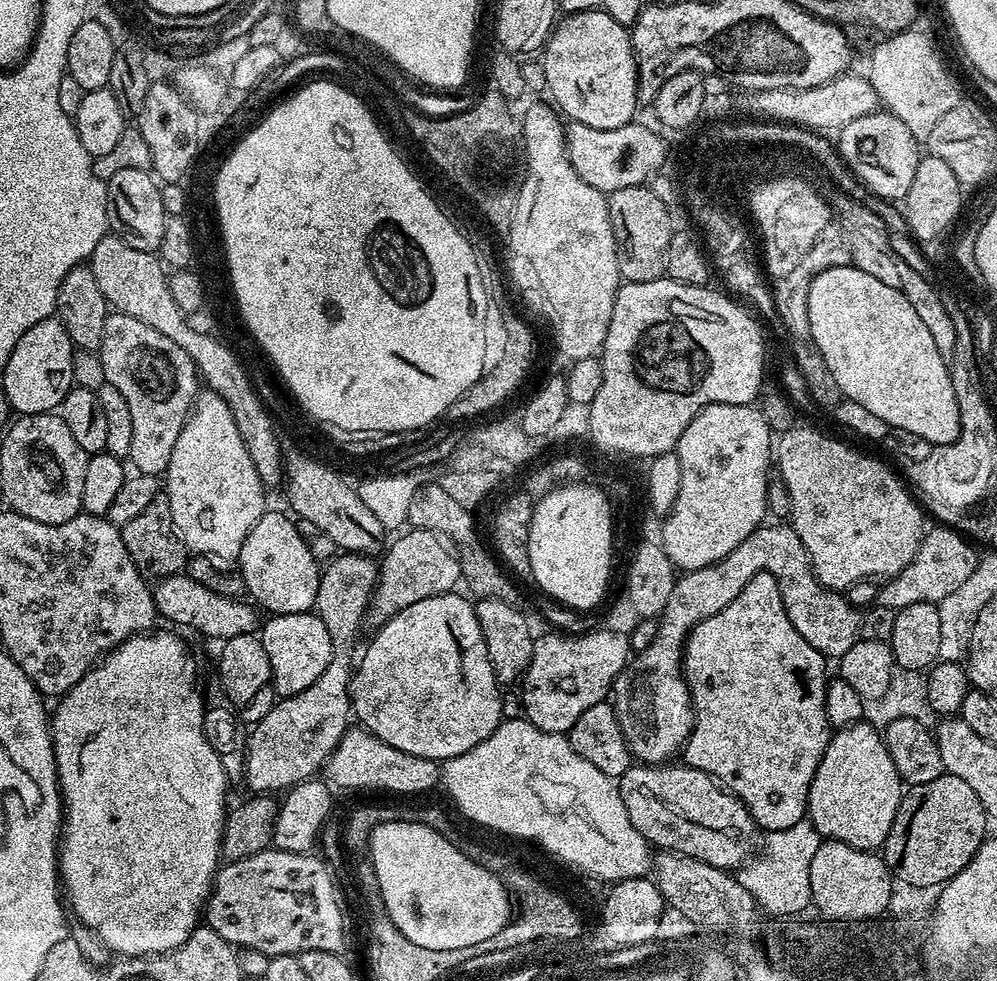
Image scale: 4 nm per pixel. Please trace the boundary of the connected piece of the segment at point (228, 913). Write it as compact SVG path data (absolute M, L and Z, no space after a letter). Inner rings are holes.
M269 846L265 852L225 863L217 871L212 891L206 901L206 924L226 942L237 949L253 948L262 954L296 956L301 952L341 951L344 944L344 908L340 905L340 892L336 889L333 869L321 857L306 852L283 852Z

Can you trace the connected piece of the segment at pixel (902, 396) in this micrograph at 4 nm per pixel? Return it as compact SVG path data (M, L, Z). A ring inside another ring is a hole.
M838 265L836 268L824 269L813 278L813 284L810 286L808 296L808 312L810 330L813 334L815 351L820 354L822 364L829 368L834 376L834 382L839 388L839 395L845 400L853 400L857 404L864 406L870 413L876 414L882 422L888 424L889 429L896 430L901 428L901 433L907 435L917 435L918 438L925 439L930 445L948 444L958 439L960 434L960 414L958 399L955 398L954 386L951 384L951 374L949 372L949 361L934 346L934 334L926 330L926 325L922 318L918 318L918 310L910 306L908 299L904 297L903 292L894 286L886 286L885 282L880 282L878 278L866 273L865 270L854 268L851 265Z

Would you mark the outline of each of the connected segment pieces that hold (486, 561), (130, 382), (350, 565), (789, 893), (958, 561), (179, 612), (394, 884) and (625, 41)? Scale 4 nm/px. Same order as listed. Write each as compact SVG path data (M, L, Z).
M424 482L421 483L420 489L410 501L407 523L412 528L425 528L426 530L437 533L445 541L455 545L458 549L460 575L463 583L465 585L468 583L469 590L467 589L467 591L473 597L498 598L499 600L505 600L511 604L519 605L521 603L520 592L512 585L513 577L505 571L501 561L491 551L488 553L484 549L484 544L480 541L479 534L476 533L476 524L472 521L472 517L474 517L473 513L468 511L461 503L457 503L449 494L446 494L440 483L432 482L432 484L428 484L428 482Z
M113 311L106 318L106 330L102 330L102 342L98 353L102 362L104 379L110 386L115 386L126 398L126 406L130 406L130 419L134 425L134 434L130 438L130 450L127 459L132 460L133 469L142 474L159 477L167 473L170 454L174 454L174 442L178 442L178 434L182 434L184 423L188 421L190 409L195 405L202 384L198 379L196 362L190 355L160 334L152 326L132 318L129 314Z
M344 552L343 554L337 555L335 558L327 561L323 565L320 581L318 582L318 594L316 595L316 603L314 605L314 611L317 616L322 618L322 623L326 625L326 631L330 634L330 642L332 643L332 657L330 662L326 666L326 670L322 670L322 674L318 674L316 681L310 686L306 686L306 690L302 690L298 694L293 696L286 696L277 699L276 705L261 718L256 724L256 729L251 729L248 742L246 745L246 751L244 754L244 778L243 783L248 784L248 792L252 794L280 794L285 790L292 788L295 784L300 784L304 780L313 779L323 769L325 762L332 756L333 750L338 746L338 742L344 737L345 732L350 727L350 685L352 683L352 674L354 671L354 656L352 660L352 651L356 648L356 631L360 628L360 623L366 620L366 617L370 612L370 601L372 599L372 590L376 586L376 577L378 575L378 564L371 555L361 554L359 552Z
M805 818L790 826L790 830L767 833L766 839L758 854L739 869L738 879L767 915L769 912L772 916L796 916L812 904L810 861L822 843L820 831Z
M952 526L929 527L924 534L924 541L918 546L914 558L898 573L891 577L888 584L879 589L875 603L895 608L897 610L906 606L914 606L914 602L926 602L927 604L939 604L946 594L954 594L970 574L974 574L978 552L971 548L973 545Z
M186 574L157 579L152 588L152 597L157 613L163 619L165 616L166 619L173 620L176 624L185 624L204 636L213 636L216 642L229 640L243 632L255 633L258 628L257 609L247 599L214 594L214 590L206 590L202 582L194 582L194 578Z
M416 821L378 824L369 838L368 850L394 926L417 946L426 946L426 950L474 946L494 938L513 915L514 904L503 879L478 866L430 826Z
M600 8L589 12L565 15L553 28L547 44L542 49L542 59L548 83L547 95L551 103L569 121L585 124L598 130L614 130L623 124L633 123L638 109L638 78L636 77L636 52L632 49L629 29L622 27L610 14Z

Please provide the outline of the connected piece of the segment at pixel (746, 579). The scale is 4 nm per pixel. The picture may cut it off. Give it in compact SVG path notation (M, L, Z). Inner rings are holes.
M768 522L763 526L758 527L752 531L750 538L746 538L746 542L738 542L738 546L734 546L734 550L730 550L730 554L726 554L726 558L722 558L718 562L714 562L710 566L702 566L698 570L693 572L686 572L677 575L674 582L674 590L670 590L670 602L666 602L664 611L659 617L656 626L656 636L653 638L652 643L647 648L639 649L629 659L627 666L625 666L623 672L619 672L616 676L616 680L610 689L610 703L612 708L618 714L618 726L622 726L622 734L626 738L628 748L632 752L633 757L637 761L643 762L645 765L667 765L672 755L679 753L687 744L690 734L692 733L692 721L694 719L694 713L692 711L692 696L688 693L688 682L684 678L684 666L682 663L682 649L688 642L688 635L691 634L693 628L700 623L701 620L710 618L714 614L718 614L718 610L726 610L726 606L730 606L730 602L734 602L734 598L738 598L740 591L747 586L750 582L750 578L754 578L756 572L769 572L772 576L776 577L778 582L778 590L782 594L782 602L786 606L786 610L791 615L794 626L798 630L798 634L802 634L802 638L806 638L806 642L810 642L810 646L814 646L814 650L818 650L826 658L839 658L842 654L846 654L846 650L850 650L850 646L854 646L854 642L860 639L860 618L862 615L861 609L855 604L851 604L848 601L847 595L841 594L835 588L827 588L825 584L821 584L820 580L816 577L816 572L812 568L810 558L806 554L806 546L802 546L802 538L798 538L798 534L792 529L791 523L788 522Z

